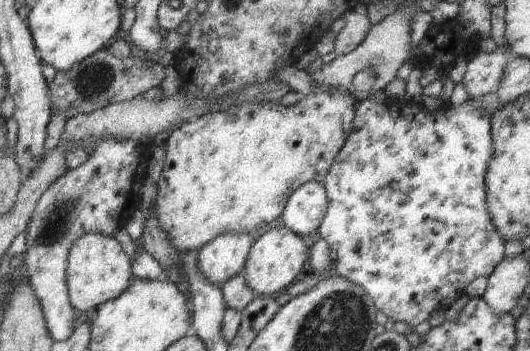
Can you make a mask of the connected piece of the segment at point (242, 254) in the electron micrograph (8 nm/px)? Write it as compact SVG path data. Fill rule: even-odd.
M224 232L198 252L198 270L212 284L222 285L243 272L254 239L248 233Z

